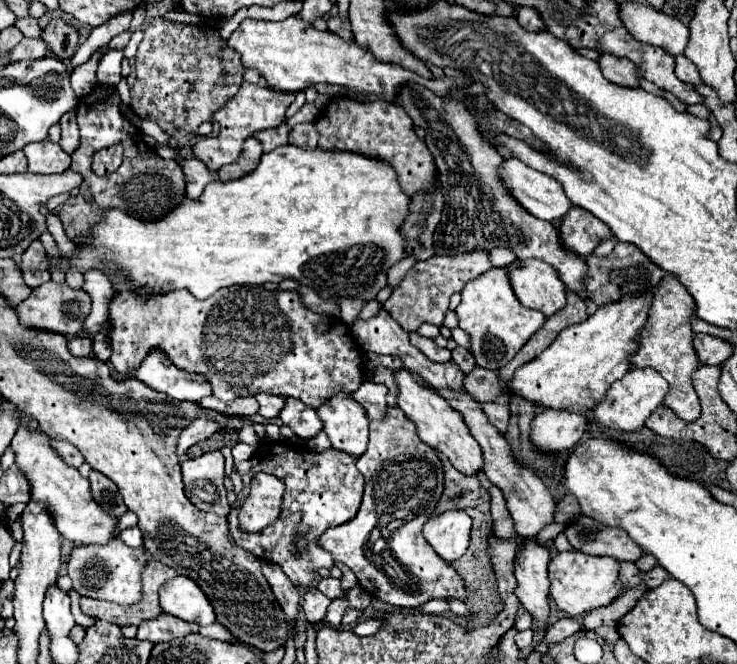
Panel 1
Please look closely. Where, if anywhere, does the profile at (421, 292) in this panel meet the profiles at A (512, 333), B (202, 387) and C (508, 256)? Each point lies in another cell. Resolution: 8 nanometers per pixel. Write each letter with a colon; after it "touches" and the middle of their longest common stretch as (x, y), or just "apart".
A: touches (475, 276)
B: apart
C: touches (489, 259)

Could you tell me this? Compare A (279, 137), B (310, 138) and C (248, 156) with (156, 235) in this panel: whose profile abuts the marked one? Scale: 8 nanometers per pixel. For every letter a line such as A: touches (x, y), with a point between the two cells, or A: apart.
A: touches (275, 148)
B: touches (302, 148)
C: touches (245, 174)

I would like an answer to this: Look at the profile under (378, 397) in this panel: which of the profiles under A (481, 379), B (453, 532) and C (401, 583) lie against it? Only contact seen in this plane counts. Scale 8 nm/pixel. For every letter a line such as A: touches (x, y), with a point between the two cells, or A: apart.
A: apart
B: apart
C: touches (382, 417)

